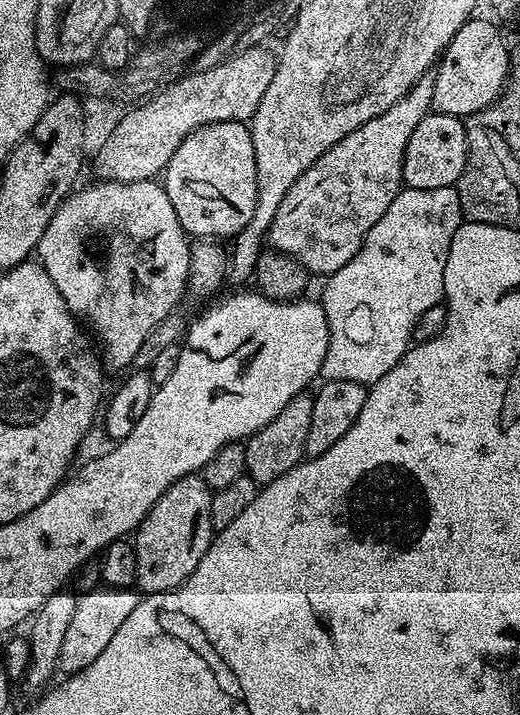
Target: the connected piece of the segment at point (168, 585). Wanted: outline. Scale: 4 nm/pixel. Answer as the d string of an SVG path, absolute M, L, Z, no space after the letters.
M203 475L183 476L174 486L154 502L148 517L134 533L136 549L136 583L141 593L169 592L179 588L202 562L202 554L212 545L214 529L210 502L213 489L208 487Z

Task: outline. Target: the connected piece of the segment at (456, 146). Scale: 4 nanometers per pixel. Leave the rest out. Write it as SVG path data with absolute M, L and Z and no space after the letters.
M433 110L426 118L422 118L422 122L418 122L414 134L410 134L410 142L406 142L406 154L402 162L404 184L418 190L451 188L459 185L467 164L468 131L464 128L464 120Z

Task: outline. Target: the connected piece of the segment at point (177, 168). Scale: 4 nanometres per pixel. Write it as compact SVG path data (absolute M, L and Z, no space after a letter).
M239 120L214 122L191 132L174 150L162 183L178 214L178 222L192 238L234 238L254 218L256 163L252 130Z

